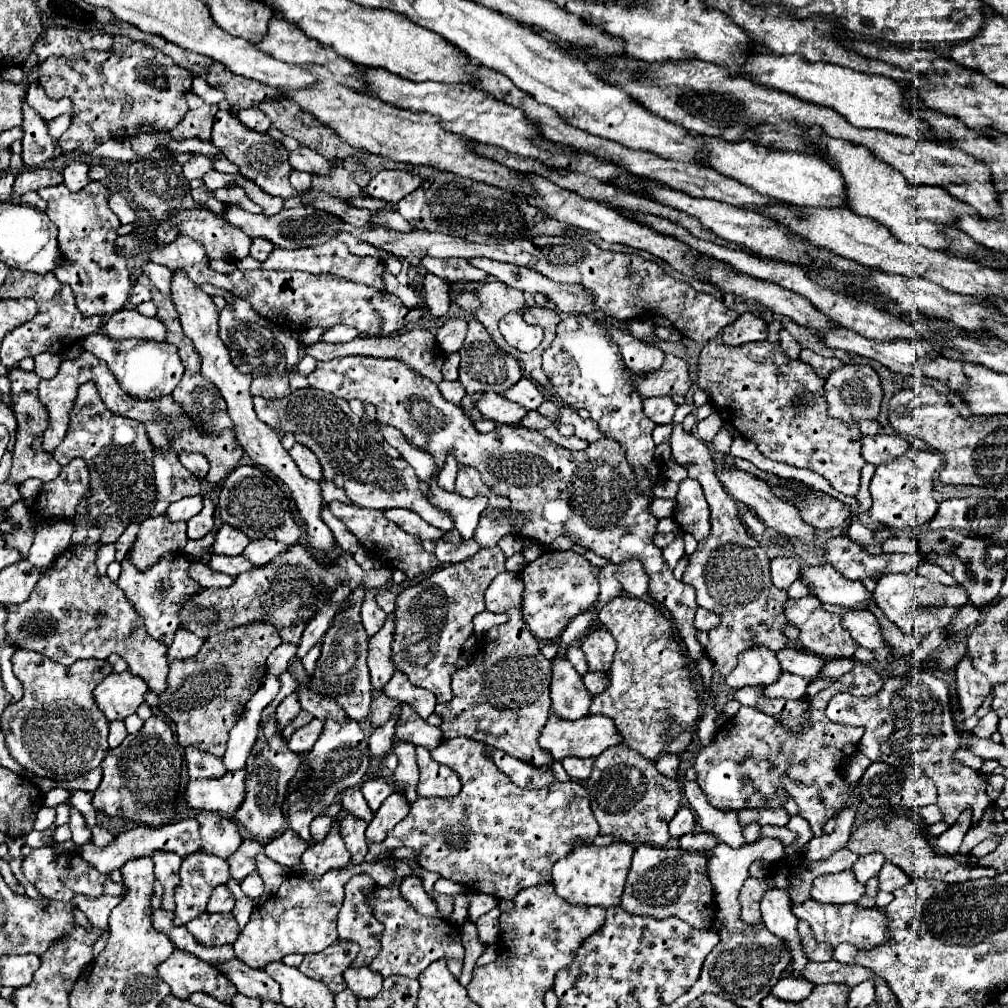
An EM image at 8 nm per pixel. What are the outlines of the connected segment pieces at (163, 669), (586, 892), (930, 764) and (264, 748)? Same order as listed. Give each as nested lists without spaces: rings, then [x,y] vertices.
[[[70,545],[56,561],[54,569],[40,577],[32,595],[22,605],[8,605],[8,619],[4,625],[8,645],[18,649],[42,653],[48,659],[54,659],[60,665],[72,665],[78,659],[106,659],[110,653],[118,653],[128,661],[128,671],[144,677],[150,691],[160,695],[166,689],[166,675],[168,675],[168,647],[146,633],[142,617],[132,607],[130,599],[118,589],[116,583],[110,581],[106,575],[98,575],[94,557],[98,545],[84,547],[84,545]]]
[[[616,841],[608,847],[576,847],[566,857],[558,859],[552,867],[552,885],[556,893],[572,905],[620,905],[620,897],[626,885],[634,845]]]
[[[906,673],[884,677],[884,685],[876,695],[854,697],[850,693],[838,693],[828,703],[826,716],[834,723],[866,729],[860,751],[870,761],[920,765],[936,781],[938,805],[942,807],[944,821],[952,825],[966,807],[972,807],[972,819],[978,821],[992,801],[986,795],[984,775],[962,765],[954,755],[962,747],[962,735],[954,723],[950,699],[950,685],[942,677],[932,673]]]
[[[286,671],[278,677],[278,681],[282,683],[278,695],[274,697],[274,701],[268,705],[268,709],[264,709],[262,713],[262,737],[258,737],[258,741],[254,743],[254,749],[252,749],[252,755],[248,759],[248,765],[246,765],[246,771],[248,771],[248,787],[246,787],[246,799],[244,799],[244,805],[236,811],[236,821],[250,831],[252,839],[256,839],[258,843],[268,843],[272,841],[284,827],[284,813],[282,813],[282,803],[284,803],[284,797],[286,797],[286,789],[290,785],[290,781],[294,779],[298,767],[302,765],[302,755],[300,753],[294,753],[288,749],[288,743],[286,739],[282,737],[282,729],[278,727],[276,723],[276,707],[280,705],[280,701],[296,691],[296,681],[294,677]]]

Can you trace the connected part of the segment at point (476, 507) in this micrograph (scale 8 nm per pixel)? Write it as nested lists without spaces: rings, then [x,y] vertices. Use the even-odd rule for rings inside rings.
[[[437,479],[430,481],[430,491],[428,491],[428,501],[436,505],[448,505],[448,513],[454,521],[454,529],[464,537],[470,539],[474,535],[474,529],[478,525],[480,513],[488,505],[486,497],[474,497],[474,499],[462,499],[456,493],[448,493],[440,489]]]

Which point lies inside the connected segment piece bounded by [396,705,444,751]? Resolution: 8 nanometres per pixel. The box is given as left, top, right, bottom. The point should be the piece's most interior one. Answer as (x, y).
(412, 727)

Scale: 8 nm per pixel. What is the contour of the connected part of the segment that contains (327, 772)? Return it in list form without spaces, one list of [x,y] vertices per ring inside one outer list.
[[[344,719],[344,721],[324,721],[324,731],[320,735],[320,739],[316,741],[314,749],[304,755],[306,763],[308,763],[308,779],[294,789],[288,799],[286,799],[286,817],[288,817],[288,825],[298,831],[308,843],[314,843],[312,835],[310,835],[310,823],[314,817],[322,815],[332,803],[340,801],[342,791],[356,787],[362,777],[368,771],[370,765],[370,749],[366,743],[366,735],[360,729],[360,725],[354,719]]]

